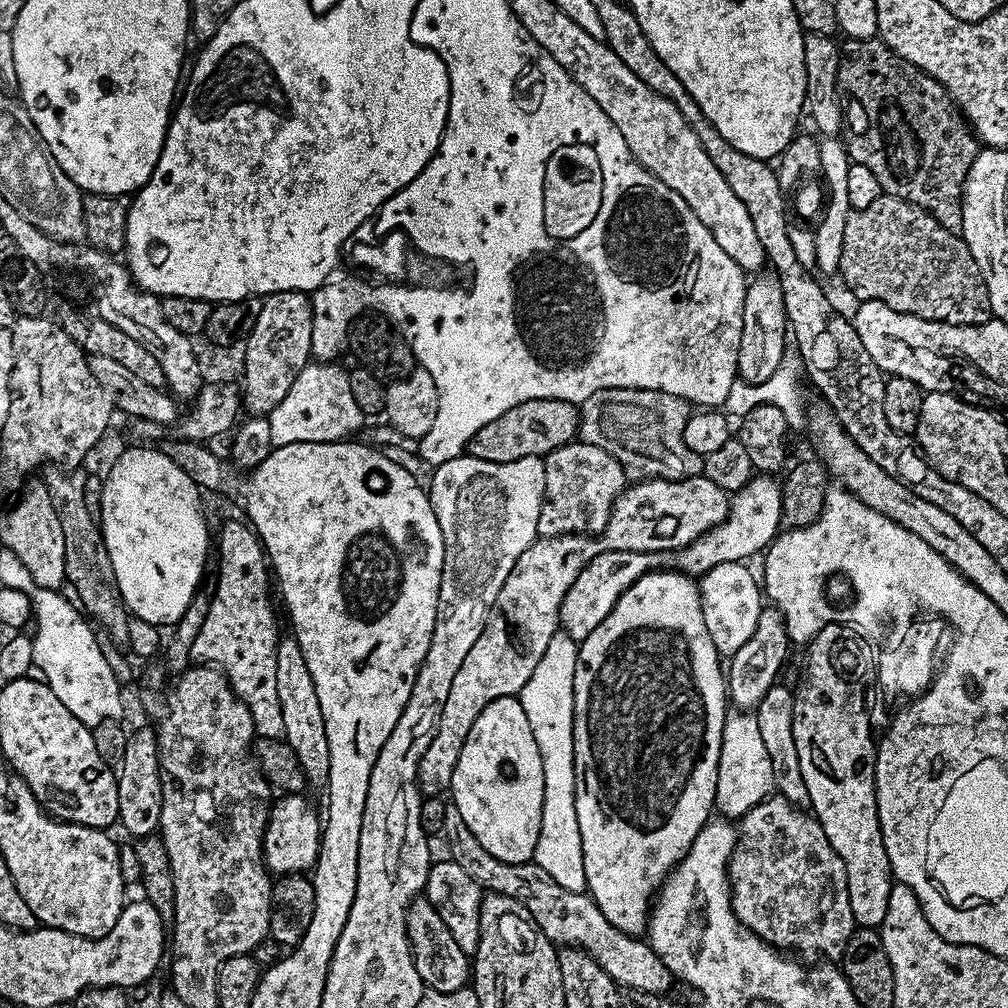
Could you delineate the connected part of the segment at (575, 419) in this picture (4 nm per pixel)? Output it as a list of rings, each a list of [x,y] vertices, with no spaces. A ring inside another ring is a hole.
[[[534,398],[530,402],[518,402],[518,406],[510,406],[506,414],[502,414],[494,422],[490,422],[478,432],[470,445],[471,455],[482,458],[486,462],[518,462],[518,458],[534,458],[549,456],[554,450],[573,443],[580,434],[580,409],[571,400],[555,400],[554,398]]]

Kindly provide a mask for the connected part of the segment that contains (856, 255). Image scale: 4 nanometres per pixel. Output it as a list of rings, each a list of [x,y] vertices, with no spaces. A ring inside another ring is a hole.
[[[881,194],[871,206],[849,211],[848,221],[846,222],[846,235],[842,237],[842,258],[840,259],[838,274],[845,280],[846,285],[857,295],[861,302],[877,300],[886,306],[890,306],[890,310],[898,310],[902,314],[910,314],[911,316],[926,318],[943,324],[984,324],[987,320],[993,319],[984,275],[981,274],[980,267],[974,262],[963,235],[946,230],[946,226],[942,226],[931,214],[923,212],[921,208],[914,206],[910,202],[900,200],[897,196]]]

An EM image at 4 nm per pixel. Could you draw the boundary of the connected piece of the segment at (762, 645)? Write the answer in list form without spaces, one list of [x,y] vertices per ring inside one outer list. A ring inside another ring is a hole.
[[[761,607],[758,626],[754,634],[746,638],[742,650],[738,650],[726,664],[726,696],[733,709],[741,712],[752,712],[766,698],[766,690],[777,683],[780,667],[788,656],[788,628],[784,625],[784,616],[779,607]],[[772,607],[772,608],[768,608]]]

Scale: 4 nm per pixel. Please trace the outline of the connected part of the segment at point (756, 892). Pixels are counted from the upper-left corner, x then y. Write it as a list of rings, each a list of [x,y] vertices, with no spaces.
[[[769,795],[767,800],[763,800],[761,804],[750,809],[746,815],[739,817],[736,845],[732,851],[732,857],[728,859],[728,879],[732,886],[732,909],[740,919],[740,924],[746,926],[755,936],[760,936],[767,944],[771,944],[777,950],[797,948],[798,951],[805,952],[808,956],[816,956],[812,958],[823,958],[828,962],[836,962],[843,957],[846,942],[850,942],[852,933],[857,931],[858,925],[850,910],[850,894],[846,886],[846,866],[842,862],[842,858],[838,858],[834,846],[830,846],[830,838],[826,838],[826,830],[822,830],[822,826],[811,811],[796,807],[785,796]]]

